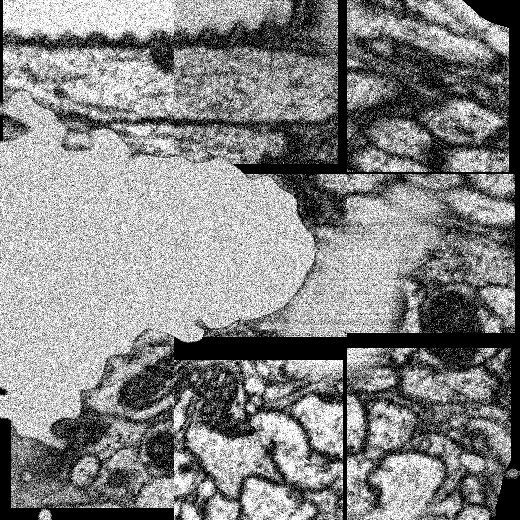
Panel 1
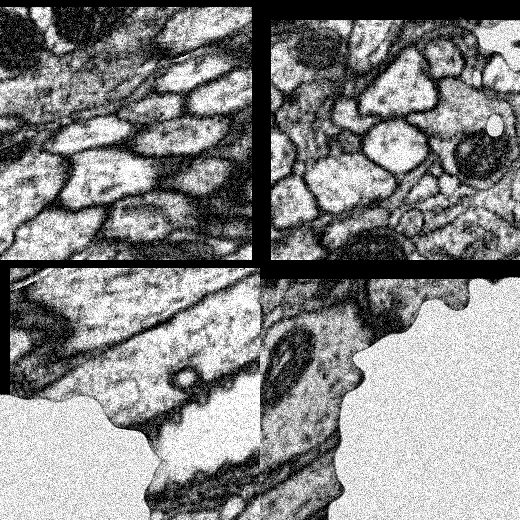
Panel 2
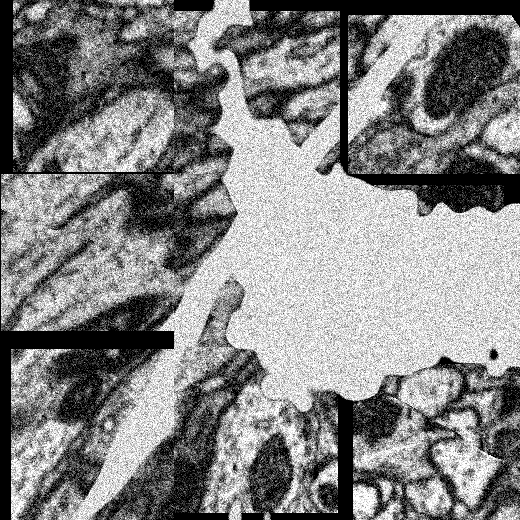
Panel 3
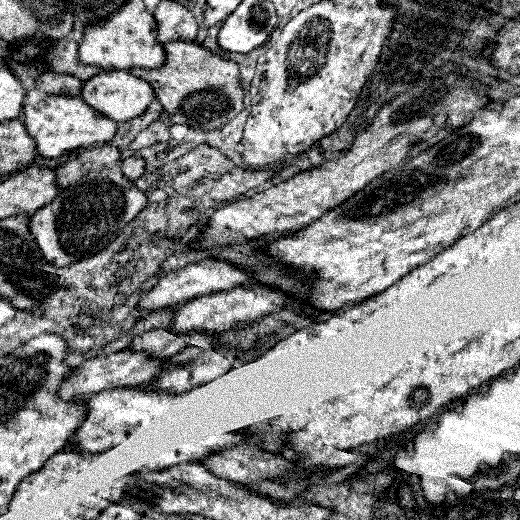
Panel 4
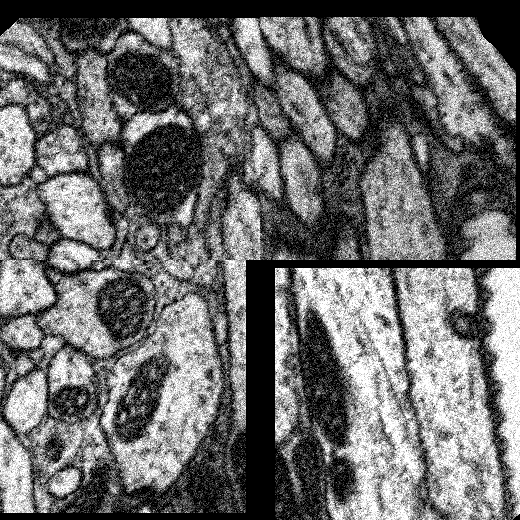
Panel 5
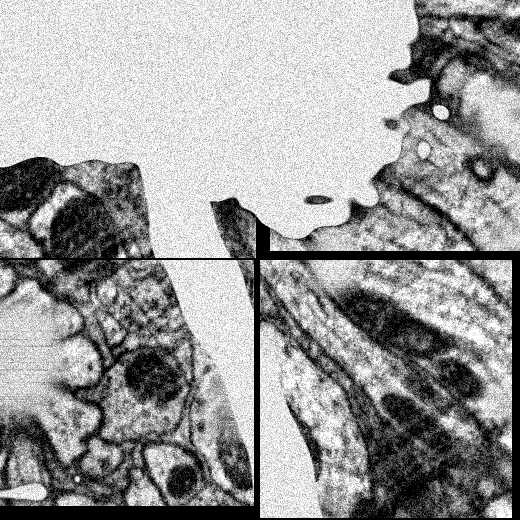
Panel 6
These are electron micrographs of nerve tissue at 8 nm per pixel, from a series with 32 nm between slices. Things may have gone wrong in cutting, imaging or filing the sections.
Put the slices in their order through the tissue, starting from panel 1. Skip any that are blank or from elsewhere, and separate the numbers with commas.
1, 5, 2, 6, 4, 3

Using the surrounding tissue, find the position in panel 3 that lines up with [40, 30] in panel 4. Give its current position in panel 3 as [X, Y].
[516, 424]

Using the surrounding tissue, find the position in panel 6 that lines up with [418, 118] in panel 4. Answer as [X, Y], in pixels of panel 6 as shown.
[418, 407]

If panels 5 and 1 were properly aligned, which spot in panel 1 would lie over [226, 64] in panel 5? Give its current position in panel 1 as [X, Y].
[457, 236]

